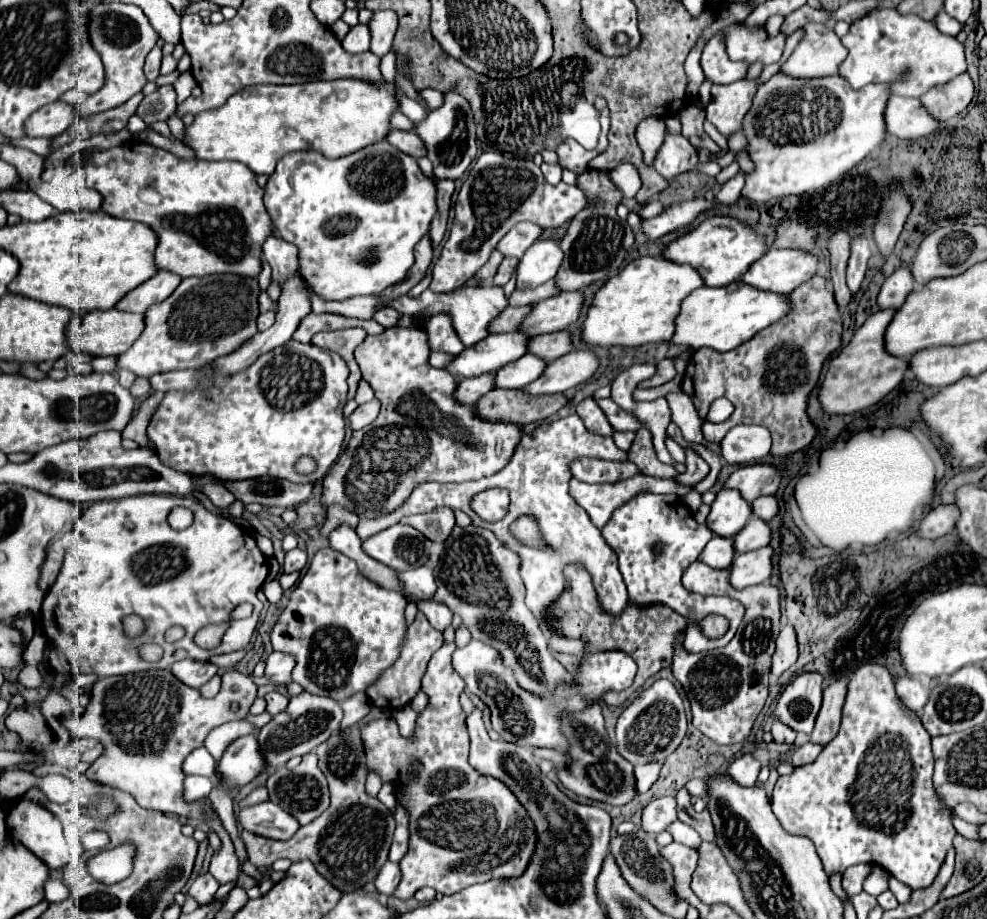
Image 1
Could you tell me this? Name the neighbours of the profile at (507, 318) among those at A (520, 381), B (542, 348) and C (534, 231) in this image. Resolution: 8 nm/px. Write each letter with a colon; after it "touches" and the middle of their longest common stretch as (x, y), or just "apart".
A: apart
B: apart
C: apart

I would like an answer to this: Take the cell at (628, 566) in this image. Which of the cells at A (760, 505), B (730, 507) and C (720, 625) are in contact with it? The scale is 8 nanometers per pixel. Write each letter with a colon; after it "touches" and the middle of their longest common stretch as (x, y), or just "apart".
A: apart
B: touches (710, 529)
C: touches (714, 637)

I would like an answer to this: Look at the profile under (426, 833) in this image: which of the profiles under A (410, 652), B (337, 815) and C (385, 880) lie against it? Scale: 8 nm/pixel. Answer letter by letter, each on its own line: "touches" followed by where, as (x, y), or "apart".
A: touches (427, 665)
B: touches (363, 741)
C: touches (399, 879)

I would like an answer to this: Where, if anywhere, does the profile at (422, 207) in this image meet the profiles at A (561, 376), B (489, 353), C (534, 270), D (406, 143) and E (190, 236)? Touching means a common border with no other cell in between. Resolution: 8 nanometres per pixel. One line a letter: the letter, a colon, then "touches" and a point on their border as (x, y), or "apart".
A: apart
B: apart
C: apart
D: touches (400, 150)
E: touches (266, 208)

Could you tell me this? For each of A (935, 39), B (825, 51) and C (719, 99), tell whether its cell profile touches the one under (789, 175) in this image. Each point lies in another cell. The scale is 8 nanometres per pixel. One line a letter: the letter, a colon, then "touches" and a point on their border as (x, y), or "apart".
A: touches (866, 84)
B: touches (806, 78)
C: touches (749, 108)

